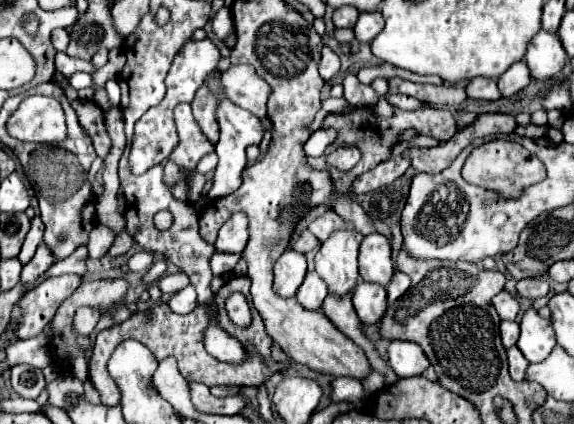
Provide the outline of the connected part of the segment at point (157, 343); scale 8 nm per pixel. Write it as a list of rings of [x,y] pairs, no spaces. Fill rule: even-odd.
[[[233,277],[229,279],[213,297],[213,305],[209,307],[197,307],[187,315],[175,315],[165,301],[159,301],[157,305],[151,305],[151,309],[141,311],[141,313],[133,313],[127,321],[123,321],[121,325],[113,325],[105,331],[101,331],[95,339],[95,347],[91,351],[91,361],[89,361],[89,381],[95,385],[95,389],[101,395],[101,403],[107,405],[117,405],[119,403],[119,387],[115,387],[115,381],[111,379],[111,375],[107,375],[107,361],[111,357],[111,353],[115,351],[115,347],[123,341],[123,339],[135,339],[139,343],[145,343],[149,347],[151,353],[155,353],[157,359],[165,359],[169,355],[177,357],[179,363],[179,373],[187,379],[187,381],[197,381],[197,383],[205,383],[205,385],[235,385],[235,387],[249,387],[249,385],[263,385],[265,381],[271,379],[271,375],[287,369],[285,363],[279,363],[273,359],[271,355],[271,345],[273,339],[267,335],[265,325],[261,315],[251,309],[253,313],[253,325],[249,329],[239,329],[235,327],[227,313],[225,313],[225,299],[233,293],[233,291],[241,291],[247,299],[249,297],[249,279],[247,277]],[[217,313],[215,321],[217,325],[227,331],[231,337],[237,337],[241,341],[241,345],[245,347],[245,361],[239,365],[231,365],[231,363],[221,363],[219,359],[215,359],[213,355],[209,355],[205,351],[203,339],[205,339],[205,331],[211,325],[211,315]]]

